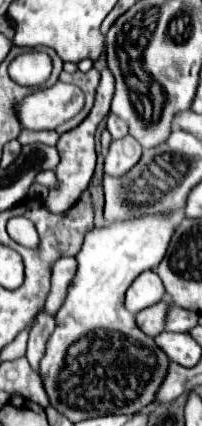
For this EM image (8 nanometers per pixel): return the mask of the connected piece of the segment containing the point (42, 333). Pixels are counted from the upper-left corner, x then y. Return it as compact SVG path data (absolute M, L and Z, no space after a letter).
M44 310L38 312L38 316L34 318L32 326L30 326L30 338L28 338L28 352L26 352L26 358L32 366L32 370L38 370L38 364L40 364L40 358L42 358L42 352L44 352L44 344L48 340L48 336L52 334L56 326L56 320L54 316L46 314Z

